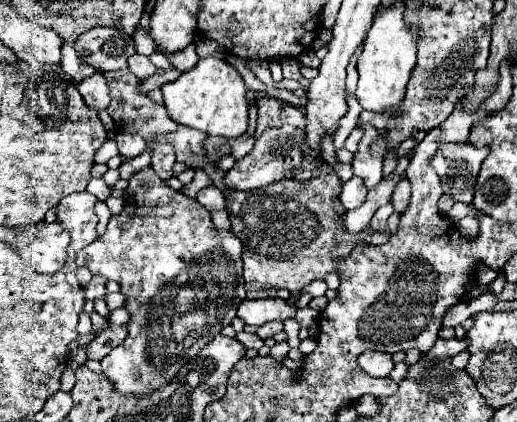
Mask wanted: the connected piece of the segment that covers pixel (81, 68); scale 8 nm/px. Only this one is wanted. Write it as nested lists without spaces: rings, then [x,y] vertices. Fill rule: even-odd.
[[[63,43],[63,55],[61,55],[61,69],[63,73],[73,81],[73,83],[81,83],[85,77],[91,77],[95,73],[95,69],[87,63],[83,63],[73,47],[73,43]]]

